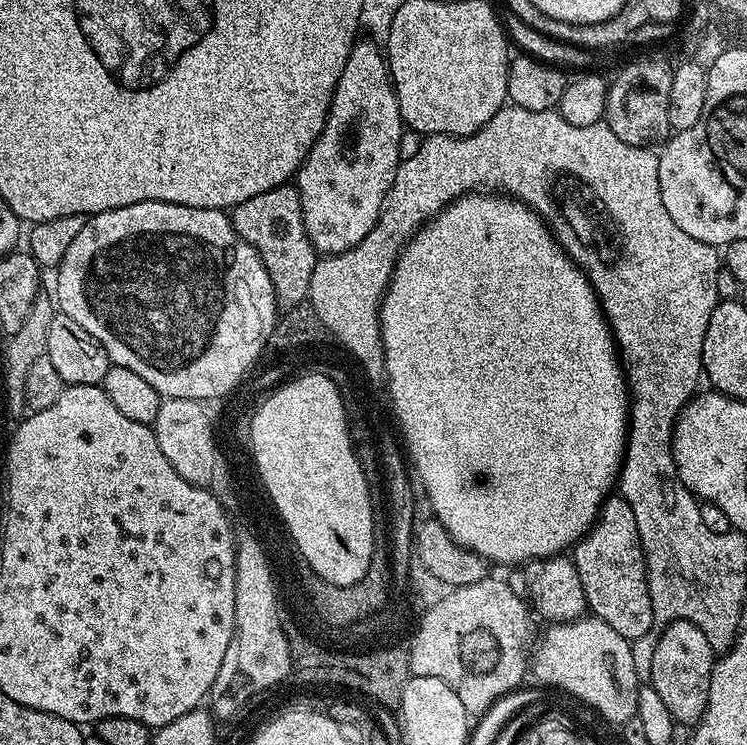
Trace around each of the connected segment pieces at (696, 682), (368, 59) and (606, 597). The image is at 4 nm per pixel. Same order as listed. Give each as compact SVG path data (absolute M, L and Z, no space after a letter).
M675 620L673 624L663 625L660 637L652 648L652 678L650 685L666 702L670 714L677 725L699 725L704 719L704 711L710 698L710 678L714 653L710 642L706 642L706 634L694 626L694 622Z
M358 42L352 47L350 58L342 70L342 78L338 78L338 86L332 95L328 117L322 126L322 134L316 139L310 151L308 151L307 158L304 159L303 164L300 165L294 177L294 187L300 193L300 201L302 202L304 228L308 231L310 242L316 247L317 253L329 256L337 256L339 252L345 252L354 246L358 246L358 242L362 242L362 238L366 238L366 234L370 234L370 230L374 230L374 226L380 217L380 211L384 209L384 199L388 196L388 191L392 189L392 183L396 177L396 169L400 167L400 136L406 130L406 125L400 116L400 107L396 101L396 89L392 87L392 77L388 74L388 62L385 53L382 51L379 43L369 43Z
M619 494L609 495L600 508L600 515L588 531L571 549L578 578L582 578L582 590L586 594L588 612L598 617L610 630L622 634L626 642L637 642L654 628L656 619L652 613L648 571L644 561L642 542L638 534L638 522L634 522L634 510Z

